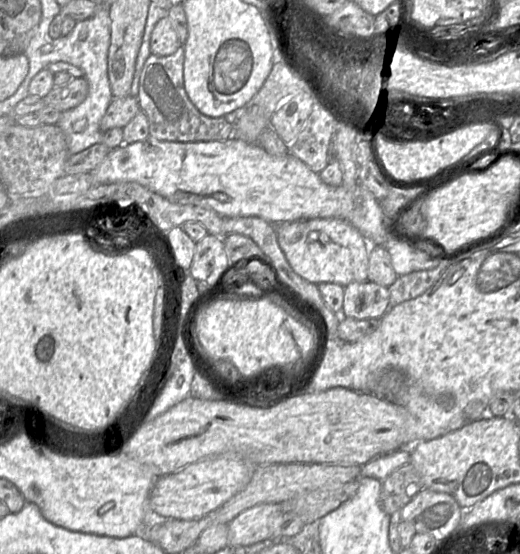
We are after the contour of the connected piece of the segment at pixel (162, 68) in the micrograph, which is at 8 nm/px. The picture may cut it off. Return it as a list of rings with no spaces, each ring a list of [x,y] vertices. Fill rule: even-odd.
[[[184,47],[169,56],[150,54],[141,72],[138,102],[149,122],[149,135],[160,141],[208,142],[228,140],[234,136],[234,125],[224,117],[203,115],[189,100],[183,82]]]

